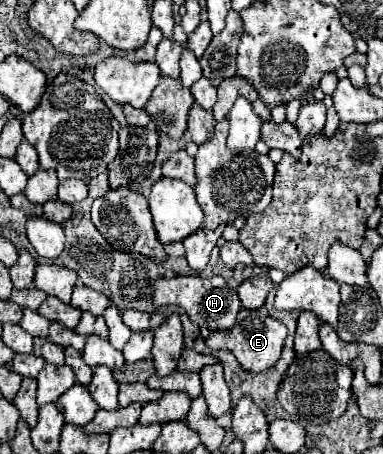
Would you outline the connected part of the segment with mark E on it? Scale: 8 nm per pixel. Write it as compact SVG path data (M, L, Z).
M240 309L234 327L230 327L226 331L212 331L206 337L206 345L210 349L230 349L246 371L258 373L258 371L272 367L280 359L284 339L286 339L286 325L284 323L276 321L270 315L262 317L262 313L258 309Z

